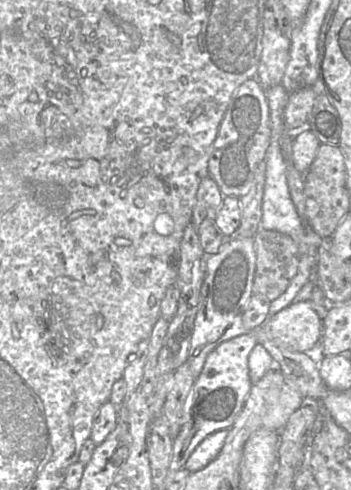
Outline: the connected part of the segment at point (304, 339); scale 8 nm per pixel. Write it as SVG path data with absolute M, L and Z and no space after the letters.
M311 301L292 303L264 323L264 329L295 351L315 353L323 333L323 320Z

